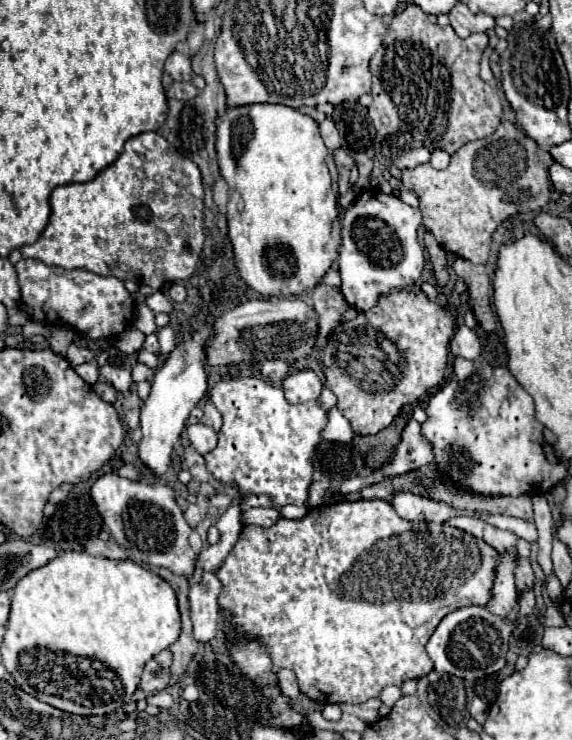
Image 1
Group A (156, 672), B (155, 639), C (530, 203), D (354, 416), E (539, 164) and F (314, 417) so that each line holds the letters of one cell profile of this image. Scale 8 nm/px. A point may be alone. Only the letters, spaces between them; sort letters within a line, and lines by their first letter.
A
B
C E
D
F

